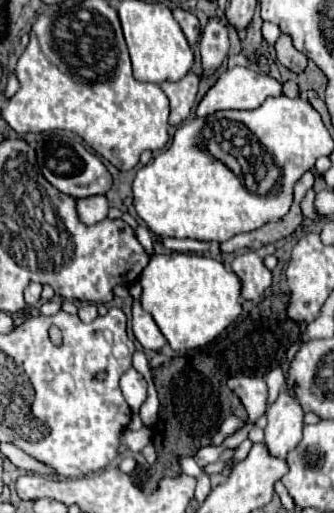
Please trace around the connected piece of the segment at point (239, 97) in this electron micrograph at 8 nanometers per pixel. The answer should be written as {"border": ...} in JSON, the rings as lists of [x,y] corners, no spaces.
{"border":[[[233,67],[219,75],[197,107],[197,117],[223,109],[257,109],[267,97],[283,95],[283,83],[249,67]]]}

